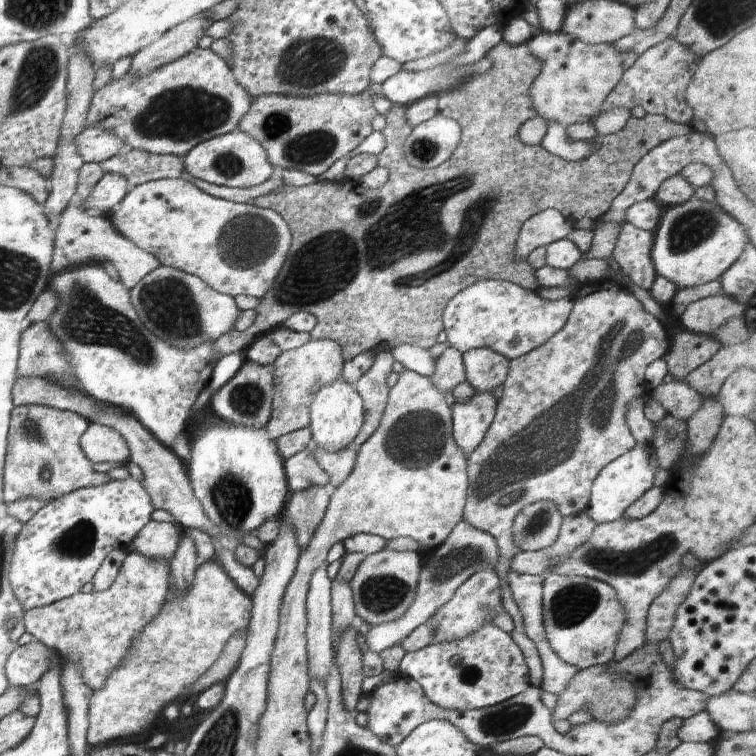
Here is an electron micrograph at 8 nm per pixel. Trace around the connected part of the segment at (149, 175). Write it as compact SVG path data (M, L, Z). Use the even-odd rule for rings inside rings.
M128 149L99 165L105 173L124 175L131 186L160 179L181 178L185 172L181 157L157 155L140 149Z

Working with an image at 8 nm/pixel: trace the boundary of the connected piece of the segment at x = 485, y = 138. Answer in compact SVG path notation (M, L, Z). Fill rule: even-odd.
M502 40L487 52L487 57L492 61L492 68L490 70L484 74L470 74L469 78L458 87L450 88L450 90L438 94L438 112L445 117L454 119L463 128L453 155L446 162L440 164L440 166L431 169L419 169L408 164L405 152L403 151L403 142L408 138L412 127L407 123L405 117L407 107L395 104L390 112L385 115L386 124L381 130L385 136L386 146L379 153L377 164L389 170L389 177L382 186L372 190L364 189L359 186L357 181L342 178L340 181L334 181L332 184L314 182L301 187L286 185L279 191L272 191L271 193L256 197L253 200L252 204L257 207L272 209L286 221L292 237L291 247L278 276L274 279L274 284L261 298L260 304L254 309L256 311L254 323L246 330L237 331L234 328L228 334L218 338L213 344L213 357L215 359L220 359L227 354L232 354L232 352L244 350L246 346L250 346L258 337L269 334L273 329L280 326L283 320L286 320L286 318L298 312L298 310L304 310L306 313L310 313L316 317L315 327L310 332L311 338L330 339L331 341L337 342L340 345L345 362L354 358L357 354L364 352L364 350L370 352L386 351L400 345L414 345L415 347L429 350L436 344L436 336L443 330L442 319L445 306L455 294L458 294L458 292L467 286L486 279L496 279L519 284L526 290L538 290L540 284L536 278L535 270L528 263L527 259L517 259L515 257L515 248L521 226L530 217L546 209L556 209L562 213L562 216L572 218L572 220L580 220L581 218L600 219L610 208L614 198L628 184L632 169L640 158L650 149L653 149L655 146L662 144L672 137L687 135L692 127L690 124L681 125L672 122L669 118L662 115L647 114L641 119L631 116L625 126L622 127L622 130L619 130L616 134L607 134L604 137L597 135L594 139L590 140L595 148L595 151L591 155L579 161L566 161L562 157L550 154L540 145L525 145L518 136L520 125L528 119L537 116L536 109L533 107L529 97L529 90L532 81L538 76L540 62L529 51L529 44L513 45Z

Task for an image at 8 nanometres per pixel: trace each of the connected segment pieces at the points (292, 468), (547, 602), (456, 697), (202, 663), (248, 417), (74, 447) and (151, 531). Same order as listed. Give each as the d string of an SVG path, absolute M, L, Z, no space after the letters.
M313 444L308 445L302 452L293 454L283 462L290 493L305 491L312 487L329 487L329 474L318 466L313 455L309 453L311 445Z
M550 573L543 582L542 606L548 642L564 662L578 669L587 669L613 661L619 633L627 623L627 614L617 592L607 582Z
M490 623L469 637L428 645L406 653L399 664L402 675L414 679L430 702L445 709L483 709L512 698L531 685L529 668L514 639Z
M214 561L201 562L196 569L193 585L183 595L168 589L167 602L158 615L146 625L133 641L131 656L107 679L102 690L93 691L89 702L87 739L89 746L106 744L138 736L148 730L168 704L180 703L193 684L217 661L230 637L244 631L251 619L253 607L249 597Z
M244 360L237 373L211 396L211 406L220 418L235 425L264 429L274 400L273 366Z
M46 405L15 406L11 412L3 468L3 503L28 497L47 503L72 491L110 482L112 479L107 473L95 471L91 460L82 452L79 438L89 423L79 414Z
M150 520L134 537L129 551L139 552L153 559L168 559L176 552L183 532L175 523Z

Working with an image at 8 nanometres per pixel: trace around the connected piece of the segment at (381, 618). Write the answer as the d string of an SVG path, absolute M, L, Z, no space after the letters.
M381 551L365 555L350 580L357 618L375 627L402 618L414 602L422 560L418 551Z

